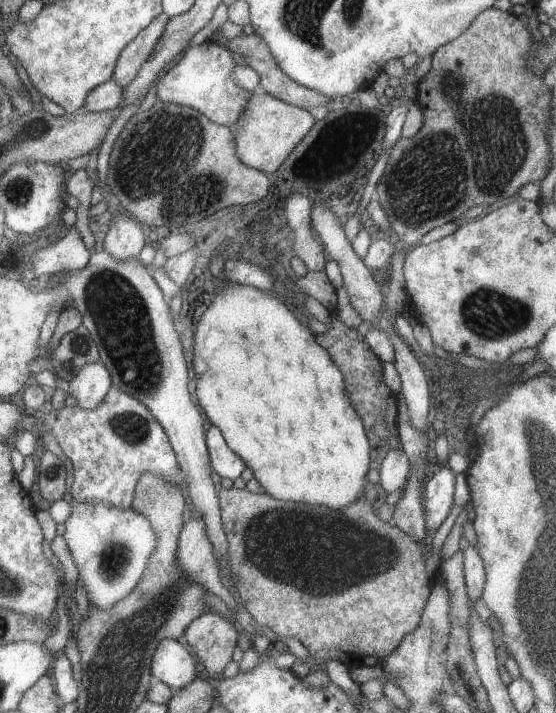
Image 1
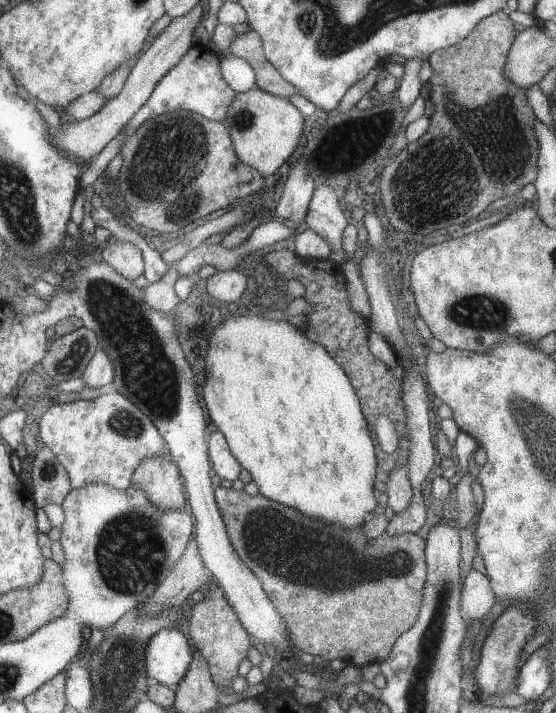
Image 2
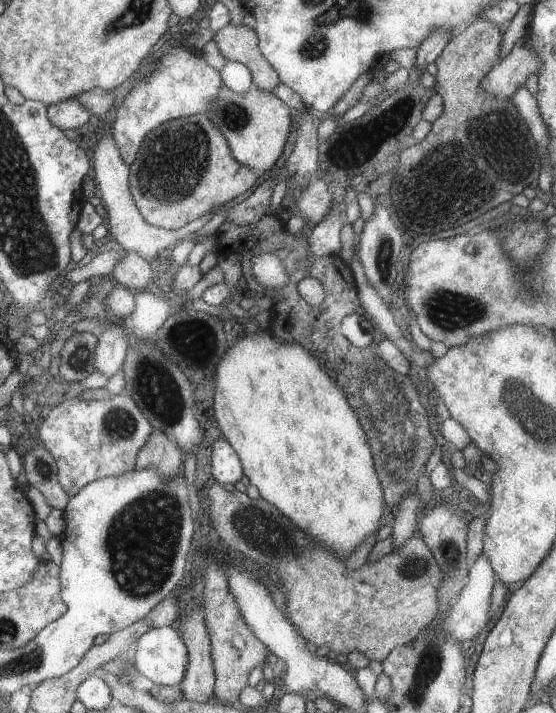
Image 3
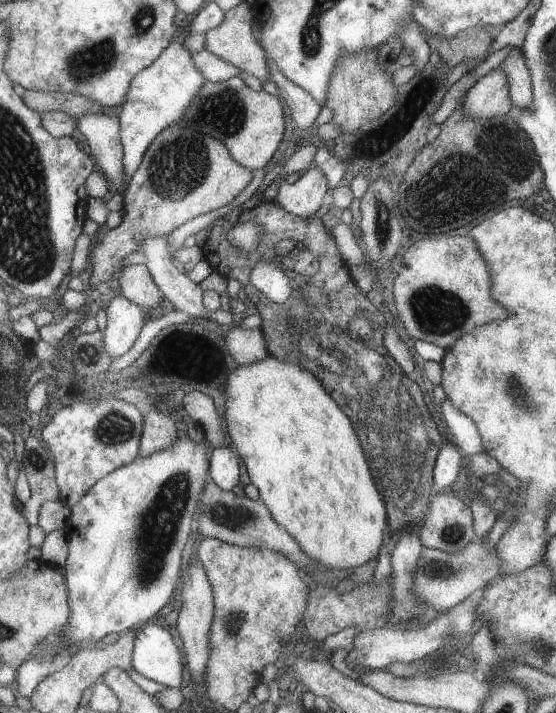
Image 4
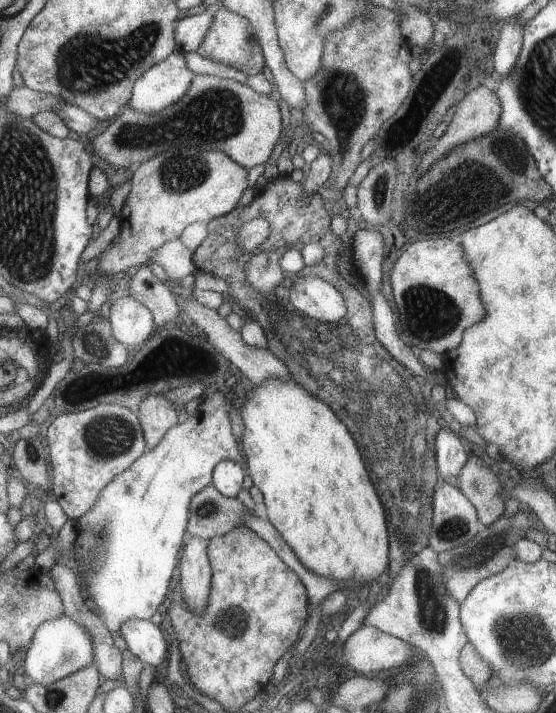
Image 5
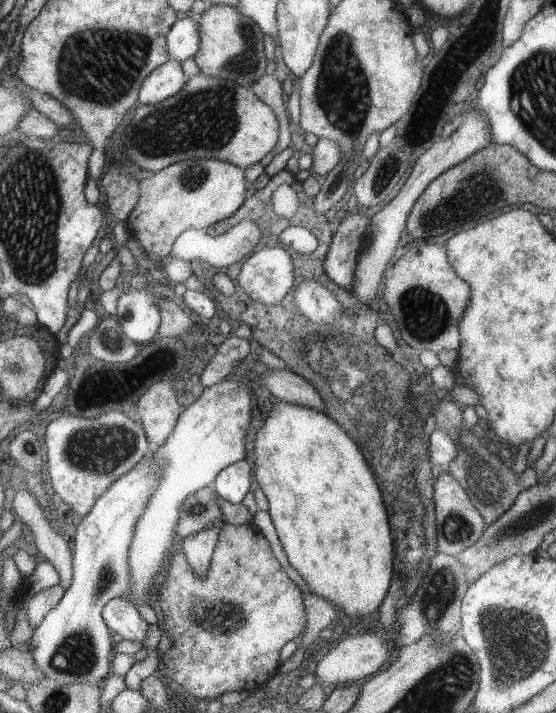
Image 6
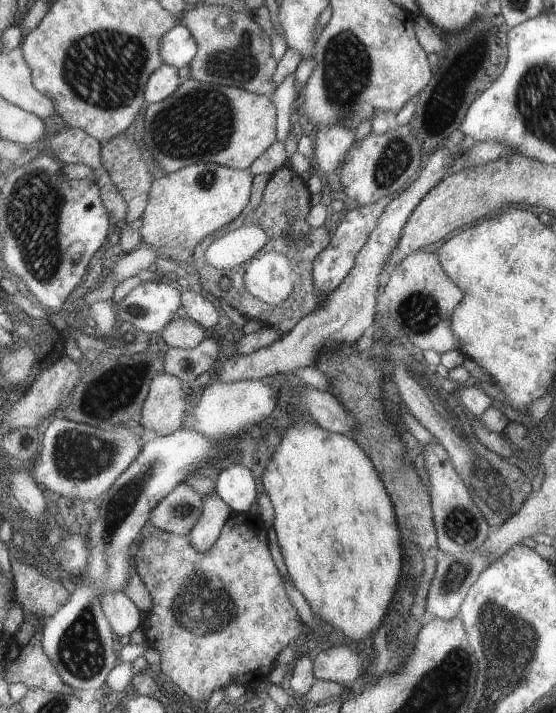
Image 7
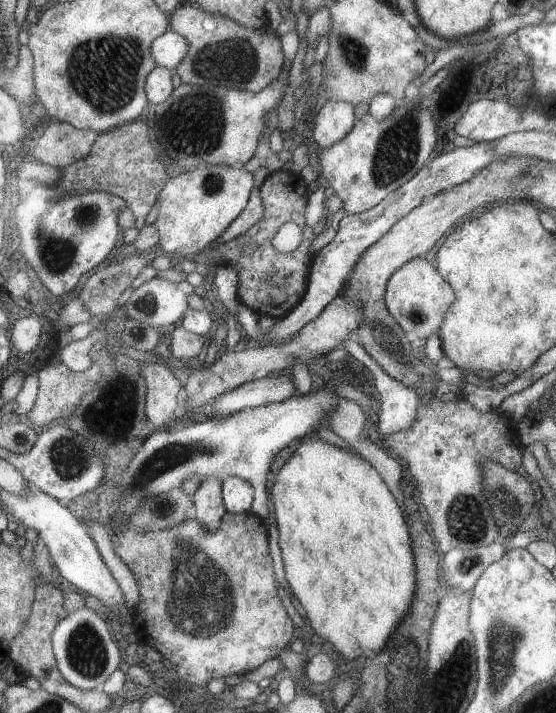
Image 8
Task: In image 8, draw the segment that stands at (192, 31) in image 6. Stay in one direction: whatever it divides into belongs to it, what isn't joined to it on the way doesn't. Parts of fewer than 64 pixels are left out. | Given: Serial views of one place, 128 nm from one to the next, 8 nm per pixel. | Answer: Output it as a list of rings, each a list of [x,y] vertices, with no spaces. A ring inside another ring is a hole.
[[[172,30],[155,37],[150,48],[151,58],[155,59],[155,67],[163,67],[170,71],[185,58],[187,50],[189,42]]]

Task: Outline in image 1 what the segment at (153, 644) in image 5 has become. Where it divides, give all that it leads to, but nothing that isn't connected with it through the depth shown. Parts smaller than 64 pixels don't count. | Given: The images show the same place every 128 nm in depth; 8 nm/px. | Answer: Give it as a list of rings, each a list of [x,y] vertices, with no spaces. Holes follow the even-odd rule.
[[[163,638],[155,649],[150,674],[177,691],[185,688],[197,676],[195,660],[177,639]]]

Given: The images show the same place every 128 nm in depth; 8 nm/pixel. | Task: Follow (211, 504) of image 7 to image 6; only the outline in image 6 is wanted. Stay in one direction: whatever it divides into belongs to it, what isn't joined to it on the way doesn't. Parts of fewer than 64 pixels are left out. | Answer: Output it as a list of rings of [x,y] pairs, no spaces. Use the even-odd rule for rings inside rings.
[[[219,526],[205,528],[201,532],[190,534],[189,537],[179,541],[179,549],[185,556],[187,567],[193,576],[203,578],[209,570],[210,556],[214,552],[214,546],[218,540]]]

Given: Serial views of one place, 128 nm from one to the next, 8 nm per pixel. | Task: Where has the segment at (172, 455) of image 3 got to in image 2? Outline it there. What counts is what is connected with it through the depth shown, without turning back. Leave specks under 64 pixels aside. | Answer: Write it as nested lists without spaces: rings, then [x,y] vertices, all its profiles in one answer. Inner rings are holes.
[[[167,451],[163,456],[153,456],[139,462],[130,486],[139,486],[139,490],[145,490],[159,510],[174,511],[187,507],[178,467]]]

